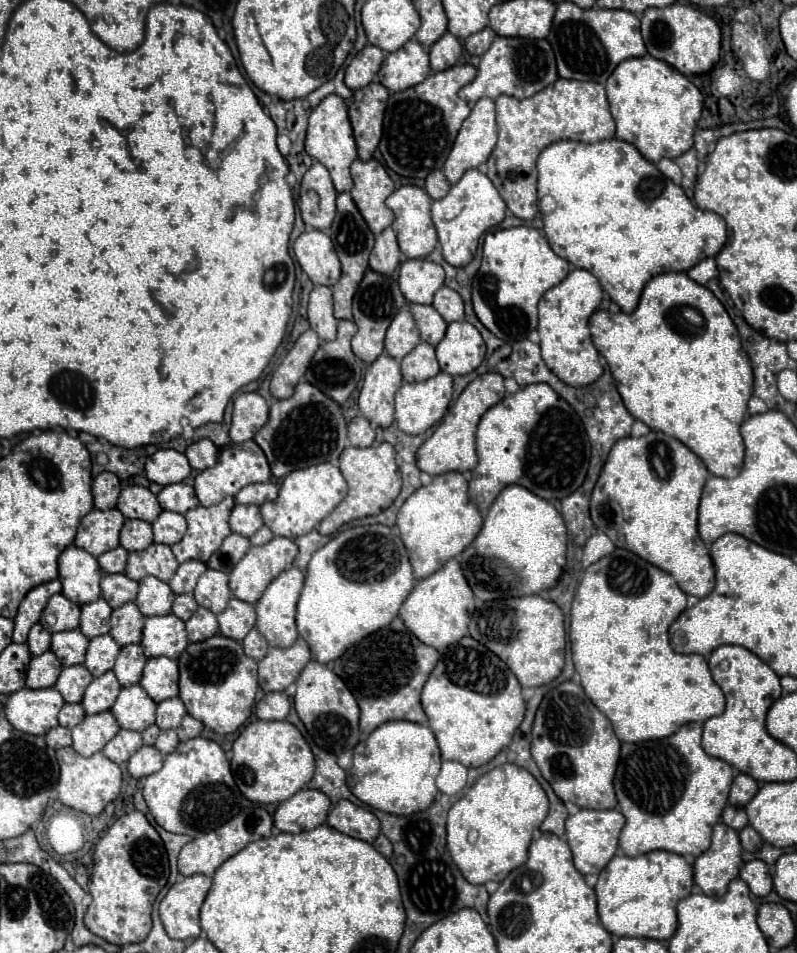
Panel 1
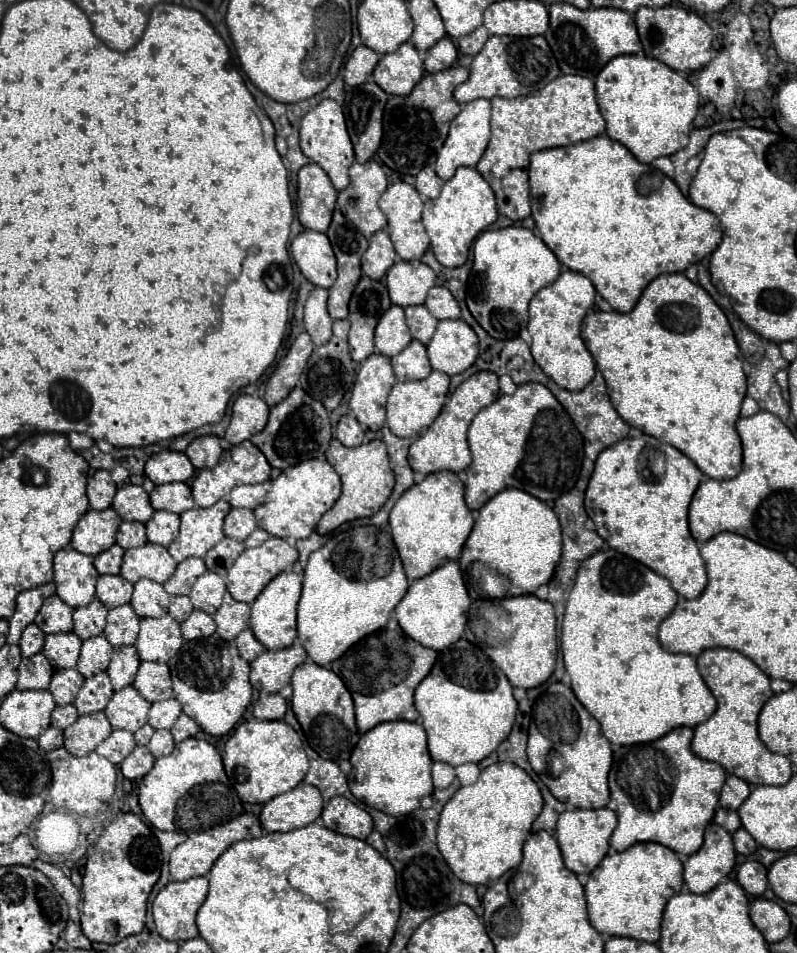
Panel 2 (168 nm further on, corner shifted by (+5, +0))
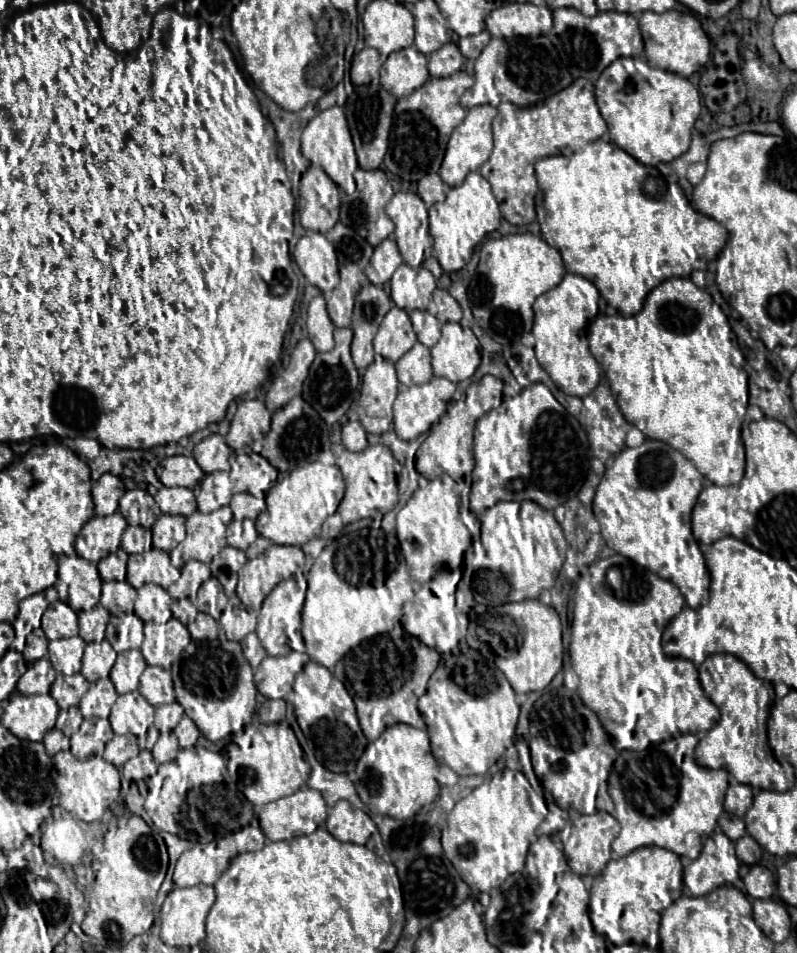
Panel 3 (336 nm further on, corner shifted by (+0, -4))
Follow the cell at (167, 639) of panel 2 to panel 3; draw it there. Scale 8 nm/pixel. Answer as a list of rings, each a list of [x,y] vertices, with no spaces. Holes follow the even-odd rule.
[[[170,619],[164,625],[146,623],[144,625],[144,643],[142,643],[142,655],[148,665],[170,669],[172,661],[186,649],[186,645],[192,641],[188,629],[178,621]]]

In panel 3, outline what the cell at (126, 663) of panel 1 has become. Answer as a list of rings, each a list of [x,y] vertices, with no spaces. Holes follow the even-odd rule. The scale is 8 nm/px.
[[[122,651],[118,653],[118,659],[110,671],[110,679],[116,687],[116,691],[130,693],[138,689],[138,679],[146,669],[146,661],[140,651]]]

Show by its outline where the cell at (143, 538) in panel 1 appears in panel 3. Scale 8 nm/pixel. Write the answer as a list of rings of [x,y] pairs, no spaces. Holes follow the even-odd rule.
[[[128,527],[124,531],[122,549],[126,553],[142,553],[144,551],[144,527]]]

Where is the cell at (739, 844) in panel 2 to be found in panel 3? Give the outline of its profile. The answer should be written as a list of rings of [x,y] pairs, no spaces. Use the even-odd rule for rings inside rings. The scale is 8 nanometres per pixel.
[[[744,835],[736,841],[736,857],[746,865],[756,865],[762,857],[762,849],[750,835]]]

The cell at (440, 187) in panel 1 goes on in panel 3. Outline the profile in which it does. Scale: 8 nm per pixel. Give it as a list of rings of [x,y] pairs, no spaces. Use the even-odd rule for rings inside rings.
[[[428,173],[418,181],[418,195],[426,203],[426,207],[432,207],[438,201],[444,201],[446,197],[446,185],[442,183],[440,175]]]

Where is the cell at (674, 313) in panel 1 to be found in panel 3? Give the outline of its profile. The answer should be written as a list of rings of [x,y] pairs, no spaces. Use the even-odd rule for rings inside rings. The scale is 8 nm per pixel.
[[[672,277],[664,283],[660,283],[656,289],[650,291],[650,295],[646,297],[646,303],[642,307],[640,313],[632,315],[632,317],[622,317],[622,315],[603,315],[599,314],[593,319],[588,325],[588,345],[590,345],[590,351],[592,355],[596,357],[596,361],[602,365],[608,381],[610,381],[610,389],[612,389],[612,395],[616,399],[616,403],[622,411],[622,415],[626,417],[628,423],[632,423],[634,427],[638,427],[648,439],[656,439],[656,441],[664,441],[668,445],[672,445],[676,451],[680,451],[686,459],[690,459],[696,469],[706,477],[710,479],[712,483],[716,485],[734,485],[738,483],[742,477],[744,477],[744,445],[742,445],[741,439],[741,426],[747,411],[749,402],[749,391],[748,391],[748,375],[742,365],[744,365],[744,359],[742,359],[742,353],[740,357],[738,355],[738,345],[732,341],[734,333],[730,331],[730,325],[728,325],[728,319],[726,315],[722,313],[722,309],[712,301],[712,297],[698,289],[690,278],[683,277]]]

